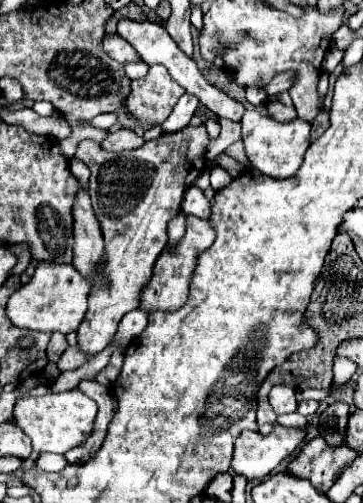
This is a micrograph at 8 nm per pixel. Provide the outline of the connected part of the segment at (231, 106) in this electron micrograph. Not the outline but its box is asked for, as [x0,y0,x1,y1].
[118,17,246,121]

